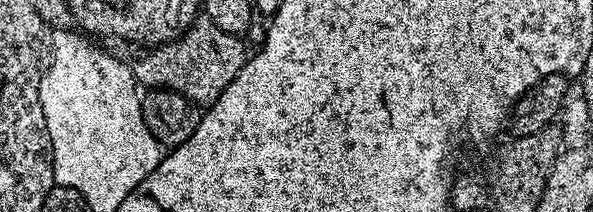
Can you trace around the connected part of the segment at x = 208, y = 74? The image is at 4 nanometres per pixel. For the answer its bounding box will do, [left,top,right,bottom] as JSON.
[130,18,246,106]

